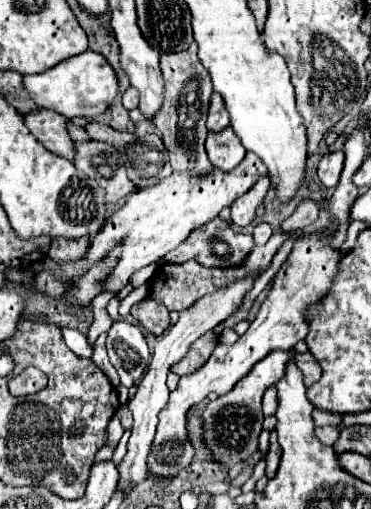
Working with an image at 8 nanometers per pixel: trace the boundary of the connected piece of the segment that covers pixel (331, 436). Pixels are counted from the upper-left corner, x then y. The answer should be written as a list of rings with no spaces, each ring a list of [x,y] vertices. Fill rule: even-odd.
[[[317,427],[315,433],[317,433],[317,437],[319,437],[319,441],[321,441],[323,445],[333,445],[333,443],[337,441],[339,429],[337,429],[337,427]]]

